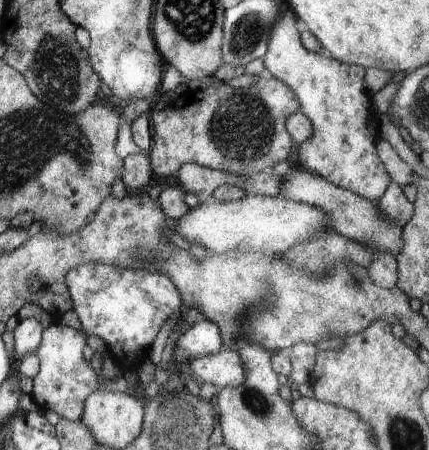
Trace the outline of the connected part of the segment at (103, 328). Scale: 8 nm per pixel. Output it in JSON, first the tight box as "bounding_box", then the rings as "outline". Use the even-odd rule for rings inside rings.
{"bounding_box":[66,263,182,373],"outline":[[[82,263],[68,271],[66,285],[72,299],[74,315],[80,321],[80,331],[96,335],[106,343],[108,355],[128,373],[136,373],[140,359],[148,357],[148,347],[160,325],[168,317],[178,317],[182,295],[168,275],[148,267],[122,267],[104,263]]]}

